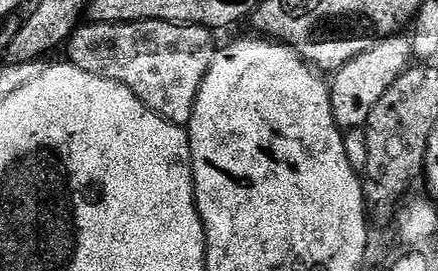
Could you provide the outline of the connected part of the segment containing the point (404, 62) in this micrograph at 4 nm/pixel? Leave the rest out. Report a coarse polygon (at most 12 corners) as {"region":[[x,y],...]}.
{"region":[[409,35],[377,39],[329,83],[333,118],[349,132],[409,69]]}

